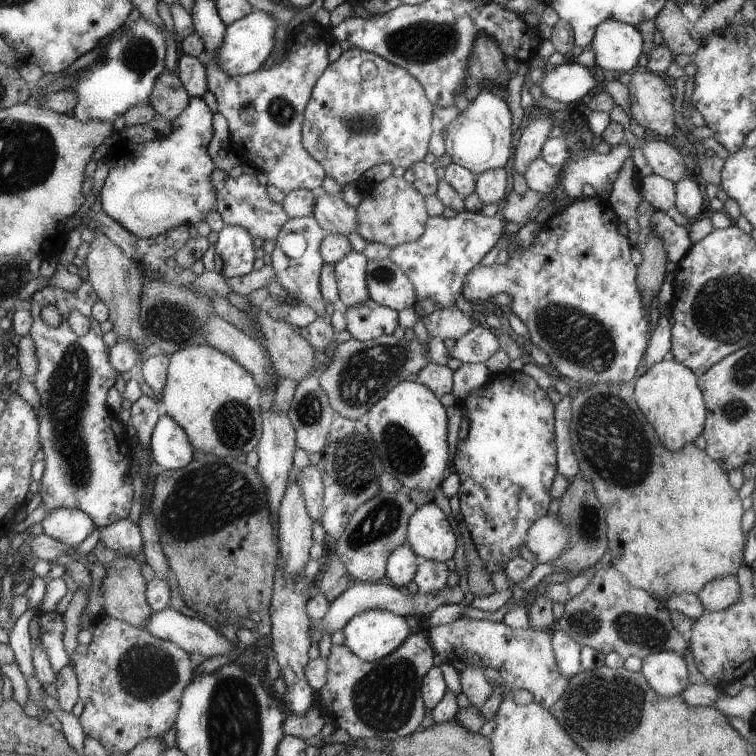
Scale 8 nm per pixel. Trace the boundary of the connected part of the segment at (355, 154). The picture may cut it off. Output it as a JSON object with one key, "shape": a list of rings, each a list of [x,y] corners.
{"shape":[[[350,48],[322,73],[306,105],[301,142],[306,152],[322,165],[327,177],[339,186],[368,176],[369,169],[382,163],[407,169],[421,161],[431,136],[431,104],[422,85],[406,69],[390,64],[374,53]]]}

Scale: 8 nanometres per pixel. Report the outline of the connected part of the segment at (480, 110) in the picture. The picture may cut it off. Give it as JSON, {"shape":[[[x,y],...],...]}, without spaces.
{"shape":[[[481,90],[461,112],[456,111],[456,115],[455,118],[450,117],[449,124],[441,130],[445,154],[451,163],[475,176],[498,167],[507,168],[507,160],[511,156],[511,120],[507,104],[489,90]]]}

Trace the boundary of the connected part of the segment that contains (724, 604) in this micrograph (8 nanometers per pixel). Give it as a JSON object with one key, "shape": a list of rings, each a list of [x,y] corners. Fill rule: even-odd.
{"shape":[[[736,575],[711,579],[696,595],[704,612],[721,611],[735,604],[742,592]]]}

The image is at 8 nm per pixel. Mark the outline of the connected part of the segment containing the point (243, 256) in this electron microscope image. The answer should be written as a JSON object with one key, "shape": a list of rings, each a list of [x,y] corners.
{"shape":[[[223,225],[213,248],[214,272],[223,279],[248,274],[255,258],[252,237],[238,225]]]}

